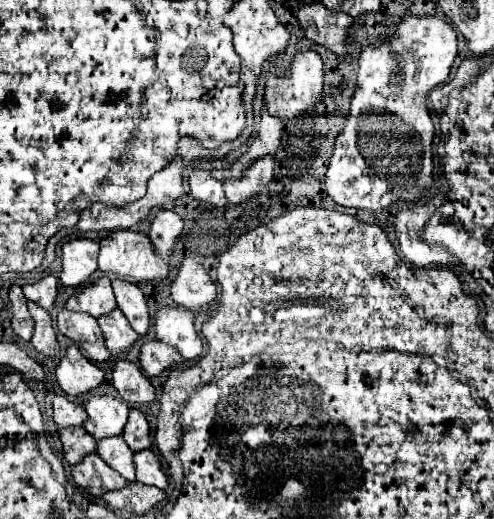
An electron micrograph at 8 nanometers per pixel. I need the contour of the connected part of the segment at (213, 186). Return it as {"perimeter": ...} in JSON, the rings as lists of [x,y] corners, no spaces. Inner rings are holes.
{"perimeter":[[[205,169],[191,171],[189,187],[191,187],[191,195],[199,203],[207,203],[211,207],[227,207],[229,205],[229,201],[225,199],[223,183],[213,179],[213,175],[209,171],[205,171]]]}

